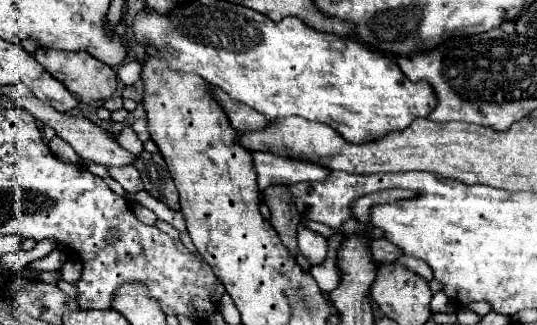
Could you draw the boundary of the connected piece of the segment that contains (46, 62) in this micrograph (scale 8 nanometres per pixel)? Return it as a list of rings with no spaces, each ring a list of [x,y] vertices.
[[[38,48],[34,58],[56,78],[60,80],[72,94],[76,94],[82,104],[92,104],[98,100],[108,100],[114,90],[116,90],[116,72],[102,64],[100,60],[94,60],[90,54],[84,52],[62,52],[62,50],[52,50],[52,48]]]

